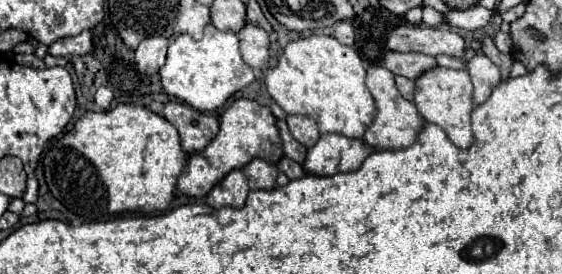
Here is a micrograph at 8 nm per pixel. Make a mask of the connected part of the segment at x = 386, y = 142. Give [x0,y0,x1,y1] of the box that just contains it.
[363,65,425,149]

